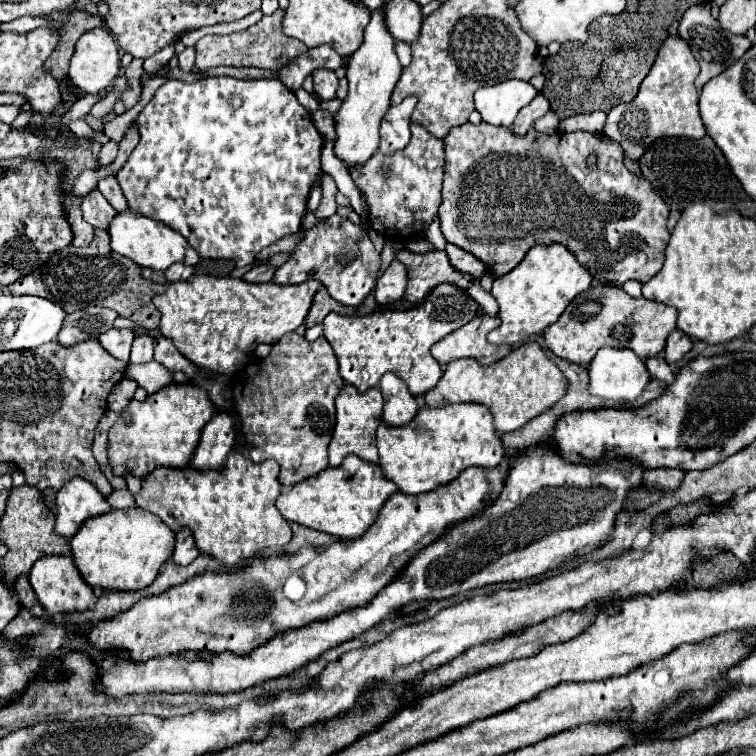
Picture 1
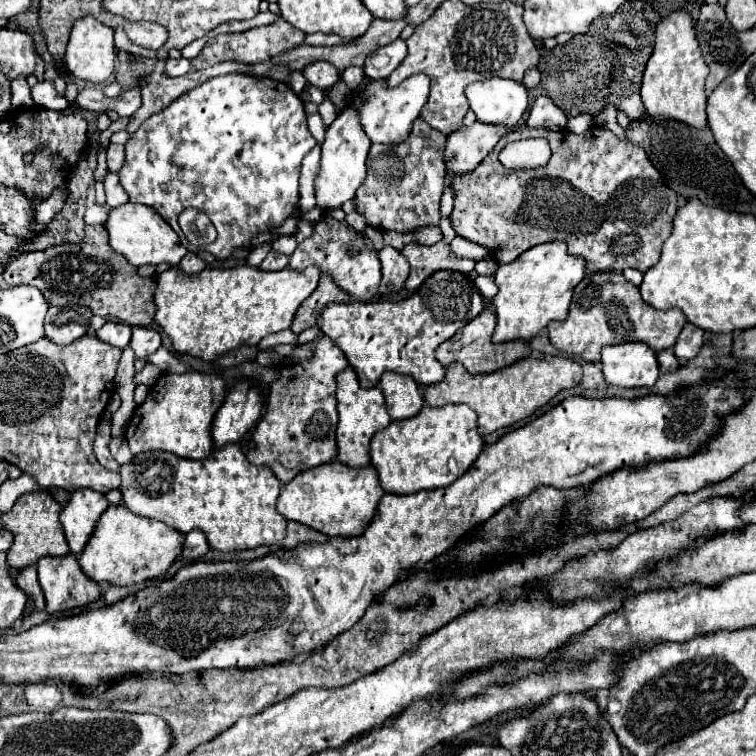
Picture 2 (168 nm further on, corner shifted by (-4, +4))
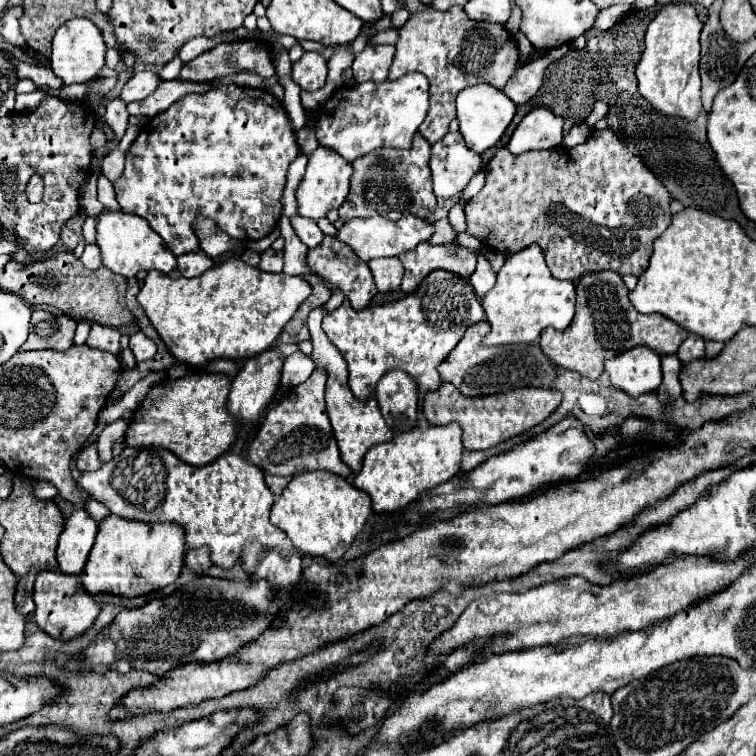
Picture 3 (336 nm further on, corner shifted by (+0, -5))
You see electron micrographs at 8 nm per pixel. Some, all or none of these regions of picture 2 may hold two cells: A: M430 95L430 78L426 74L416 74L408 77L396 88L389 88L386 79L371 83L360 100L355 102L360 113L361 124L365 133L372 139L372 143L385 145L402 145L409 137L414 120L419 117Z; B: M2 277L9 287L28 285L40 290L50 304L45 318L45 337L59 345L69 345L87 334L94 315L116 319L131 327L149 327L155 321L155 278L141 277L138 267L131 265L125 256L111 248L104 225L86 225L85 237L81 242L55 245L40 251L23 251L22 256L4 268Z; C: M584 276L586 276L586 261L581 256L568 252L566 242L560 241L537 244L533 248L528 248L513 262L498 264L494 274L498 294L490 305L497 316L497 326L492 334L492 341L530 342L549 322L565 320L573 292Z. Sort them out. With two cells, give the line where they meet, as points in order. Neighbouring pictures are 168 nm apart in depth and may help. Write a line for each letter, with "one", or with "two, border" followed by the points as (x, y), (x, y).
A: one
B: two, border (50, 306), (79, 303), (88, 306), (94, 314)
C: one

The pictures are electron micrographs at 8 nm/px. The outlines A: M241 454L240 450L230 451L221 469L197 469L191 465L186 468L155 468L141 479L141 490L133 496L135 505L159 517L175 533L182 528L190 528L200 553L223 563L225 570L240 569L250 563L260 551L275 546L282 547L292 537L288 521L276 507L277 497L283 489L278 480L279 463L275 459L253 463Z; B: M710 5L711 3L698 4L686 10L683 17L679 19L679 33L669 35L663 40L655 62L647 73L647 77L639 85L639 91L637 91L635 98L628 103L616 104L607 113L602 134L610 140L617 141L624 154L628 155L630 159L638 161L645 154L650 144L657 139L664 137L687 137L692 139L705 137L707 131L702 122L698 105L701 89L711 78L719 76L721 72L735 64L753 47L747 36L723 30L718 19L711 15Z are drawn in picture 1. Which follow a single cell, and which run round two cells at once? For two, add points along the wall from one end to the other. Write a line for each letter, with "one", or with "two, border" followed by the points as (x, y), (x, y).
A: one
B: two, border (678, 33), (692, 51), (692, 55), (699, 66), (699, 71), (693, 82), (699, 91)

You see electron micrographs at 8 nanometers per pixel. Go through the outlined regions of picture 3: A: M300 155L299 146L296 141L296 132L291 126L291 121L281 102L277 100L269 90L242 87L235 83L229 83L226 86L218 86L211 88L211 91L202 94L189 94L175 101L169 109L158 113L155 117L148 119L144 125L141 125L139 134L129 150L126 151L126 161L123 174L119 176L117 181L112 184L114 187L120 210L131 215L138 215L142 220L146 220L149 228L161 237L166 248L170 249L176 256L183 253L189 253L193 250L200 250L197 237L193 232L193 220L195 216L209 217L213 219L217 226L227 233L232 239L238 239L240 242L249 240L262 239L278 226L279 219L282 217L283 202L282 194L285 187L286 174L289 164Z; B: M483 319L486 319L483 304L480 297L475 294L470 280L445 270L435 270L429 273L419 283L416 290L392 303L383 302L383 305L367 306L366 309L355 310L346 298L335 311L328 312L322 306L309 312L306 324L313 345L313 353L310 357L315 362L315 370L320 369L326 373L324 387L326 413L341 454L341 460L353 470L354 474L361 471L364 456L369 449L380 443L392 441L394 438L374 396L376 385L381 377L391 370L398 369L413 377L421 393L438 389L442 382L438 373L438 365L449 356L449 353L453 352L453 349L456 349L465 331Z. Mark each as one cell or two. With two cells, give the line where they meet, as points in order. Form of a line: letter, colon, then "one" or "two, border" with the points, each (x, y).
A: one
B: two, border (328, 312), (321, 319), (321, 328), (345, 361), (350, 391), (362, 399), (373, 396)

